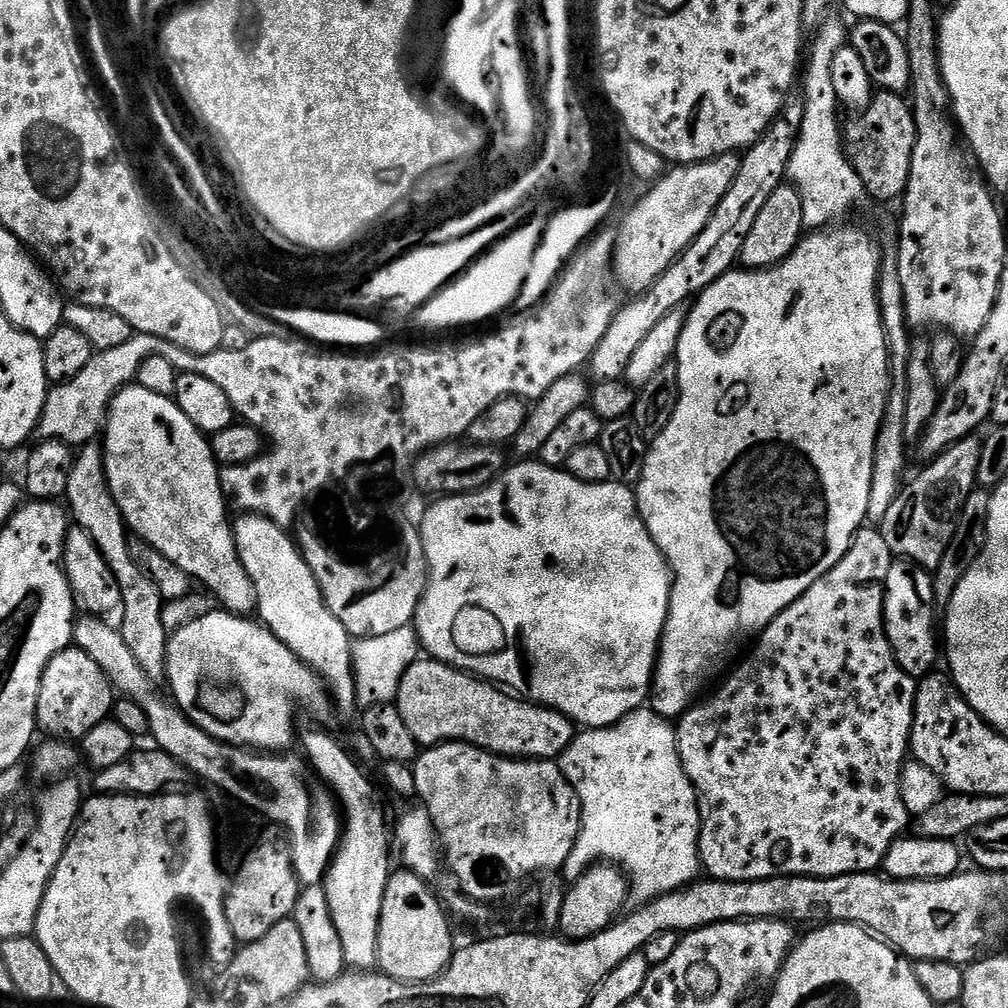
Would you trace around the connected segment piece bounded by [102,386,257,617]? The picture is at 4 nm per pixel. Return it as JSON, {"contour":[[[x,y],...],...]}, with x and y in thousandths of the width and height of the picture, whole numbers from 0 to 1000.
{"contour":[[[128,383],[107,402],[107,419],[101,430],[103,461],[109,486],[119,503],[119,509],[132,529],[149,542],[161,546],[173,562],[180,563],[191,576],[203,579],[214,590],[219,604],[235,611],[245,612],[255,606],[252,577],[244,569],[234,549],[231,521],[226,520],[227,501],[218,481],[219,461],[210,449],[209,439],[197,425],[181,411],[174,396],[152,391],[138,383]]]}

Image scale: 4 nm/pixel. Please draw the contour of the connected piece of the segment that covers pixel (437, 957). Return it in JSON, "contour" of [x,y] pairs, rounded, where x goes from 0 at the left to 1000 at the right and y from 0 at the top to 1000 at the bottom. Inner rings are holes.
{"contour":[[[393,863],[386,868],[383,887],[379,891],[374,957],[382,967],[402,975],[425,975],[433,971],[444,959],[450,947],[448,921],[444,918],[445,906],[438,894],[437,898],[429,890],[425,880],[416,869],[404,863]]]}

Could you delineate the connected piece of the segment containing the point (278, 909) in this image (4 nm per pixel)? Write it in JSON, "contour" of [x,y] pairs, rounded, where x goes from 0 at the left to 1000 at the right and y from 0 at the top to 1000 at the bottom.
{"contour":[[[258,842],[249,853],[246,853],[242,864],[229,870],[221,886],[220,905],[226,912],[227,923],[238,932],[238,935],[260,931],[260,927],[268,923],[266,917],[272,919],[289,910],[294,893],[298,890],[300,877],[289,862],[289,855],[281,852],[281,847],[275,842]]]}

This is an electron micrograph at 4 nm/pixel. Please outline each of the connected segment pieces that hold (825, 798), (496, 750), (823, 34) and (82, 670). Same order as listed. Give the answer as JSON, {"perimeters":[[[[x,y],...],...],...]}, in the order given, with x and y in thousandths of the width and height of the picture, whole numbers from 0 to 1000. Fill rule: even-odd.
{"perimeters":[[[[858,522],[849,529],[843,546],[804,585],[772,609],[749,636],[750,644],[729,660],[730,668],[703,692],[674,711],[671,739],[677,760],[690,781],[694,797],[694,860],[707,873],[744,875],[769,869],[834,869],[844,865],[869,865],[883,839],[898,828],[903,809],[893,791],[893,765],[903,750],[905,713],[910,676],[899,670],[885,648],[877,624],[877,578],[887,553],[872,523]]],[[[428,653],[412,655],[407,665],[403,665],[399,681],[395,681],[392,700],[417,740],[455,736],[469,738],[491,750],[506,750],[513,754],[552,754],[563,743],[569,729],[567,715],[549,702],[541,702],[539,698],[530,698],[505,688],[499,682]]],[[[822,15],[813,23],[808,32],[810,37],[806,40],[806,53],[800,56],[800,66],[796,71],[798,116],[788,153],[782,162],[781,178],[796,196],[796,216],[802,228],[813,228],[832,219],[837,216],[832,214],[839,213],[844,206],[851,205],[859,198],[855,177],[851,177],[837,153],[834,122],[829,121],[833,99],[827,93],[827,81],[823,81],[823,64],[831,50],[840,45],[841,28],[827,15]]],[[[68,641],[62,644],[54,653],[50,653],[50,657],[42,669],[42,681],[38,685],[36,717],[41,727],[48,726],[44,728],[58,734],[82,735],[85,727],[93,724],[93,720],[97,720],[97,716],[108,713],[112,701],[113,684],[107,678],[107,671],[99,664],[97,657],[93,657],[93,653],[89,653],[89,649],[85,649],[80,643]]]]}

